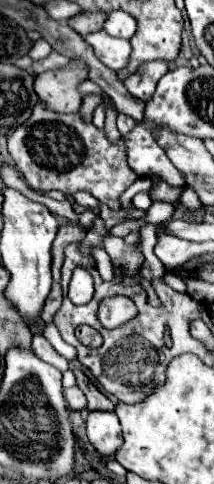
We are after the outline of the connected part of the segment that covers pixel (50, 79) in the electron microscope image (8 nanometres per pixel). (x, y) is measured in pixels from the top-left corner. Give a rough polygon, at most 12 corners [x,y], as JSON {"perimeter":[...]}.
{"perimeter":[[80,61],[36,75],[38,99],[56,113],[76,113]]}

